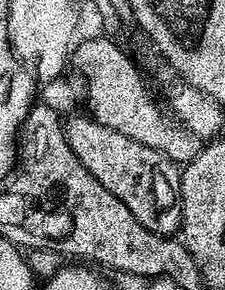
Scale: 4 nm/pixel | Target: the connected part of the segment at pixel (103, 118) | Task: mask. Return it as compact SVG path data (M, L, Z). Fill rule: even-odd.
M99 35L93 40L81 39L70 56L71 67L76 67L88 83L87 111L92 119L110 130L118 130L118 134L126 134L126 138L134 138L134 142L142 142L142 146L150 146L150 150L158 150L158 154L166 154L177 166L191 162L200 152L201 137L166 114L162 104L160 109L135 62L115 44L115 39Z

